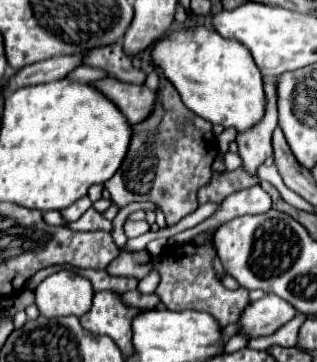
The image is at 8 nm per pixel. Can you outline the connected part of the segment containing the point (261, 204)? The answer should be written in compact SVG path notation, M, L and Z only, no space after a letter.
M257 184L251 186L247 190L235 192L233 196L229 196L229 200L225 200L217 212L207 218L205 222L201 222L197 226L189 229L189 242L197 235L205 232L205 230L215 230L219 224L229 222L237 216L245 216L245 214L265 214L271 210L271 196Z

